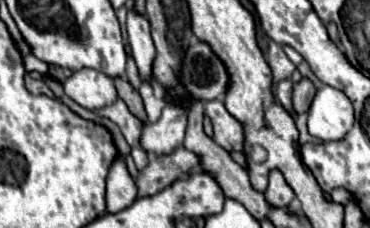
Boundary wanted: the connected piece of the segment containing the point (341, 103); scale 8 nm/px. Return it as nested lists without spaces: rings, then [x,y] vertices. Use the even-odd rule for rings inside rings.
[[[324,86],[316,92],[308,110],[308,130],[312,136],[330,142],[340,140],[354,124],[354,108],[350,98],[332,88]]]

